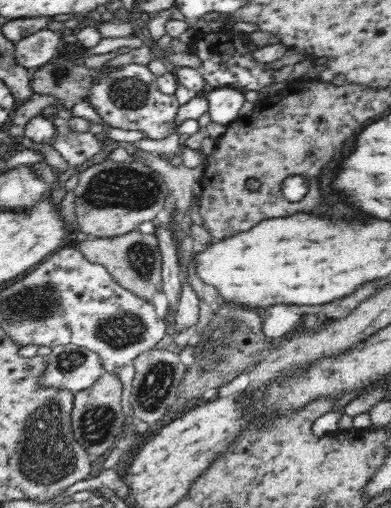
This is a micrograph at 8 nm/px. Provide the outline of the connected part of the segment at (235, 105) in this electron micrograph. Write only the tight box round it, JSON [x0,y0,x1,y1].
[204,86,245,125]

